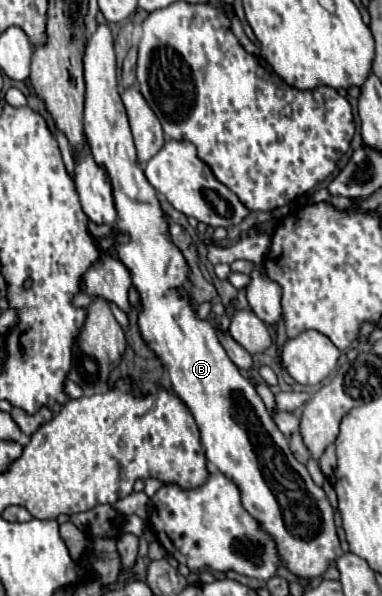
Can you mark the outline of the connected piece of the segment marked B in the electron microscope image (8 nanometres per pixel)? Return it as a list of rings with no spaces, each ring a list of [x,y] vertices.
[[[98,24],[96,32],[86,40],[84,44],[84,80],[86,80],[86,94],[84,94],[84,132],[88,138],[88,144],[92,148],[94,160],[108,170],[108,178],[114,190],[116,210],[118,210],[118,230],[130,234],[130,242],[118,246],[118,254],[122,264],[130,270],[132,284],[142,294],[142,306],[140,306],[140,330],[148,346],[156,352],[156,356],[162,360],[174,392],[186,402],[190,408],[198,430],[202,444],[206,448],[206,458],[210,464],[214,464],[224,476],[228,476],[242,494],[242,506],[246,512],[258,522],[258,526],[268,532],[278,548],[280,564],[286,566],[294,576],[298,578],[320,578],[330,562],[342,554],[340,540],[336,534],[334,524],[334,508],[328,502],[328,496],[320,486],[314,484],[304,464],[300,464],[286,442],[286,436],[278,430],[276,422],[272,420],[270,412],[266,410],[262,398],[254,390],[254,386],[240,374],[240,370],[232,364],[228,354],[224,352],[222,344],[218,342],[216,330],[208,320],[198,320],[196,312],[190,306],[190,296],[184,292],[184,286],[188,282],[188,264],[180,250],[170,242],[168,238],[168,222],[164,218],[164,212],[158,202],[156,190],[148,184],[138,160],[136,160],[136,148],[130,134],[128,118],[124,104],[118,94],[118,78],[116,78],[116,52],[114,52],[114,38],[108,24]]]

